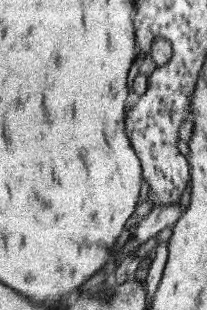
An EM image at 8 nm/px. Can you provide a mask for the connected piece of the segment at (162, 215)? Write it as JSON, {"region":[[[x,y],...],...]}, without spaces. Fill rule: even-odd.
{"region":[[[180,203],[156,206],[149,212],[146,218],[143,218],[139,224],[136,225],[136,231],[132,237],[144,244],[149,239],[155,238],[162,229],[173,227],[174,223],[183,213],[184,211]]]}

